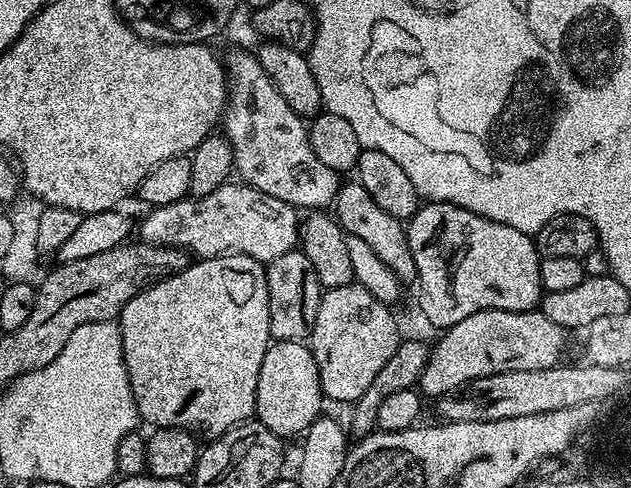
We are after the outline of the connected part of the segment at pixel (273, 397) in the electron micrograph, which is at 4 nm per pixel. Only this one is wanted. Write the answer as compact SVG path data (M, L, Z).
M304 341L273 342L266 357L262 357L262 369L258 373L255 413L258 422L281 437L303 436L308 426L321 418L320 402L325 402L325 399L311 346Z

